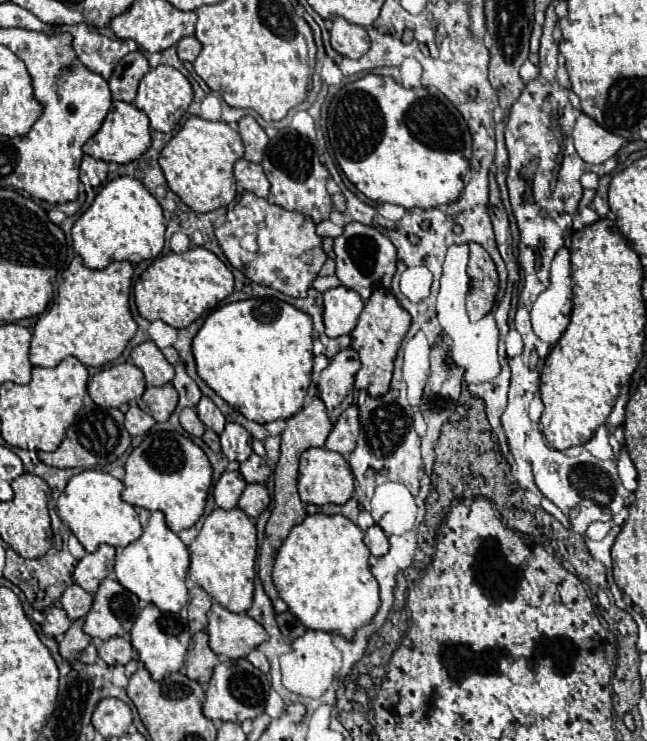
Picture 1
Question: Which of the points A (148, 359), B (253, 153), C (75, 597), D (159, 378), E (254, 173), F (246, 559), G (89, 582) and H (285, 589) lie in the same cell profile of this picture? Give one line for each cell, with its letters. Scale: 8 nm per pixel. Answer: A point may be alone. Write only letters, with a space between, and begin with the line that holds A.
A D
B
C
E
F
G
H

